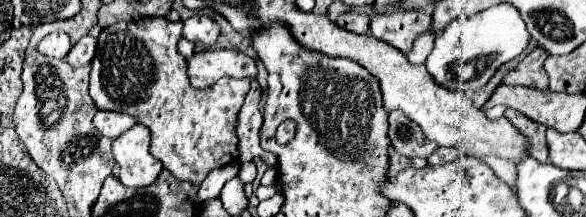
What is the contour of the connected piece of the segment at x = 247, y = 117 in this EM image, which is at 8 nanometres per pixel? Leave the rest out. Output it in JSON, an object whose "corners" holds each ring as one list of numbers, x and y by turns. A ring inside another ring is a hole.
{"corners":[[251,79,251,91,245,97,245,103,237,117,237,137,239,137,239,159,251,161,253,157,262,158,272,167,276,165,277,158,274,154,263,151,259,145,259,129,263,125,263,115,259,111,261,101,261,87,257,79]]}

